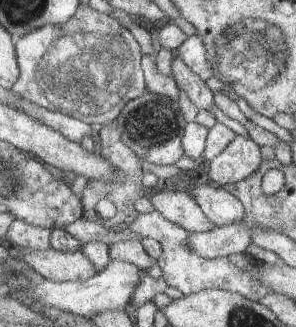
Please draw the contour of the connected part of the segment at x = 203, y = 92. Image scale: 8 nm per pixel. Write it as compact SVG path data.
M174 55L172 60L172 76L175 77L180 90L184 90L183 92L200 111L212 110L212 108L214 108L215 93L210 90L204 80L177 55Z

